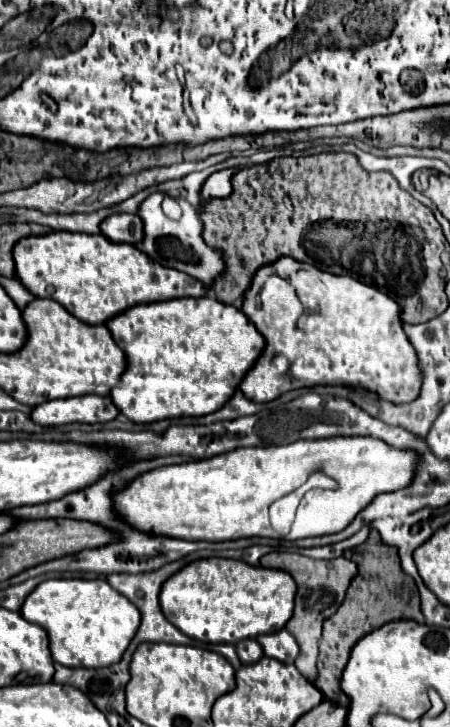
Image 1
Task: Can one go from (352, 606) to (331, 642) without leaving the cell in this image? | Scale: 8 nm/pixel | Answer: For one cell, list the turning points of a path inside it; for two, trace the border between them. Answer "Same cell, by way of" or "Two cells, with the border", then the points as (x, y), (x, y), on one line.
Same cell, by way of (340, 624)

